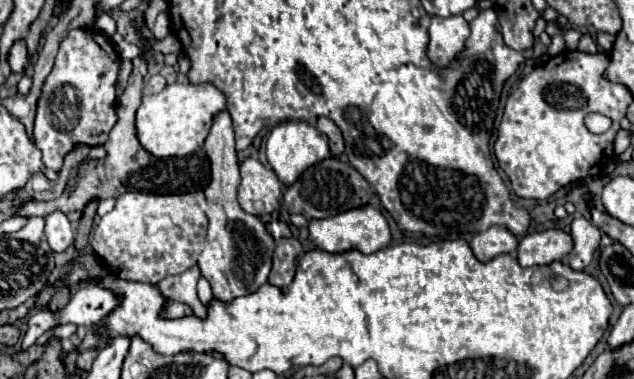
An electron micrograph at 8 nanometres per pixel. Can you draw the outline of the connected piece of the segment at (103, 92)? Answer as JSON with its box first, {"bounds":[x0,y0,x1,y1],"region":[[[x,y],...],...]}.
{"bounds":[34,28,120,172],"region":[[[92,28],[70,30],[68,36],[60,42],[56,62],[52,72],[46,76],[42,84],[42,92],[38,98],[38,110],[34,120],[34,142],[42,150],[42,162],[46,168],[58,172],[62,168],[64,156],[78,144],[100,146],[106,142],[108,132],[116,124],[116,78],[118,78],[118,62],[120,56],[114,50],[112,42]]]}

